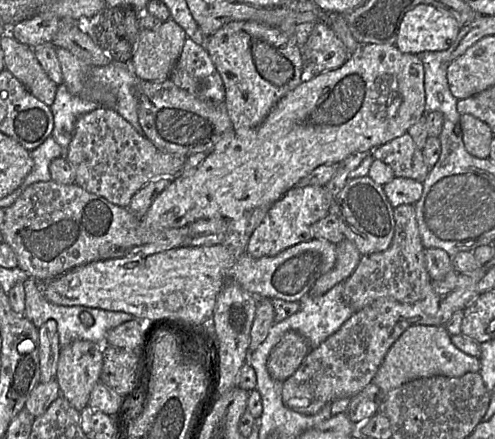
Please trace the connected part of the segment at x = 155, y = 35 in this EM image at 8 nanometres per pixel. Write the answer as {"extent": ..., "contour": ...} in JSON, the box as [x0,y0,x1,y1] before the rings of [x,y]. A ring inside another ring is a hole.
{"extent":[129,19,187,82],"contour":[[[172,19],[155,29],[141,29],[129,62],[140,80],[161,82],[169,79],[187,35]]]}

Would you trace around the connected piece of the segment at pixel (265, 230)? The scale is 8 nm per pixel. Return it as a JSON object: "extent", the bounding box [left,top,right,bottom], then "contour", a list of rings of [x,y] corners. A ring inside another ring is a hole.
{"extent":[246,186,333,258],"contour":[[[294,186],[268,210],[262,222],[251,234],[246,253],[254,258],[274,256],[281,251],[313,238],[313,225],[324,218],[333,203],[324,186]]]}

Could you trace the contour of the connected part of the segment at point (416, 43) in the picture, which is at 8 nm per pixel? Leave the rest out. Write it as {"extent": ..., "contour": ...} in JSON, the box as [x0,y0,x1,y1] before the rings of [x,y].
{"extent":[395,4,461,54],"contour":[[[419,4],[404,15],[395,45],[410,54],[445,51],[455,42],[461,27],[451,15]]]}

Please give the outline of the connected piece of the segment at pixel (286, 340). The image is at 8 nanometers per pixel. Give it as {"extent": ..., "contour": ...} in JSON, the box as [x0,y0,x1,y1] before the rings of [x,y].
{"extent":[266,330,311,381],"contour":[[[294,330],[284,332],[271,349],[266,368],[270,377],[284,381],[301,365],[311,348],[308,340]]]}

